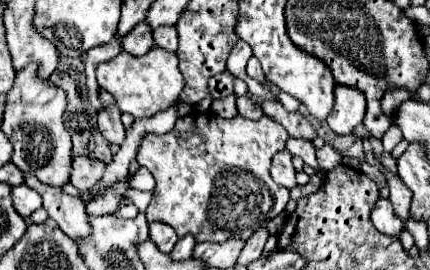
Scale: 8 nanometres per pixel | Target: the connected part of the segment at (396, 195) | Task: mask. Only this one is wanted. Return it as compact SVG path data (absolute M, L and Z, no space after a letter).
M383 166L379 168L385 178L387 178L387 184L389 184L389 190L391 190L391 204L393 204L393 210L397 212L397 216L405 222L409 218L409 204L411 204L411 194L409 194L409 188L405 188L405 184L401 182L401 178L397 174L391 174L389 170L385 170Z

